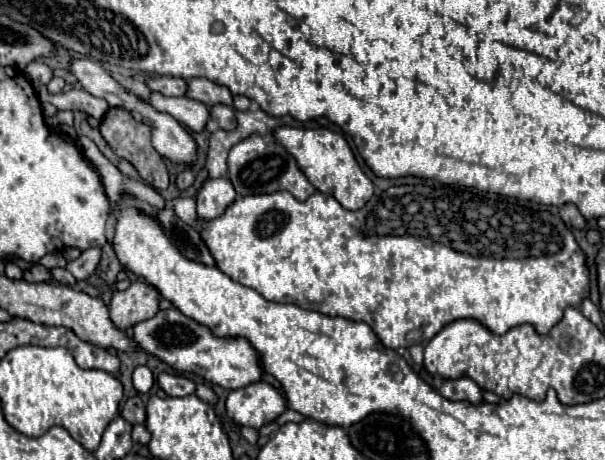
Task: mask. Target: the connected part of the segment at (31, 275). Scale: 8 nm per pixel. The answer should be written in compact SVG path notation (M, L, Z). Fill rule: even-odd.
M32 266L32 270L24 272L24 280L28 280L28 282L52 282L52 272L44 266Z

